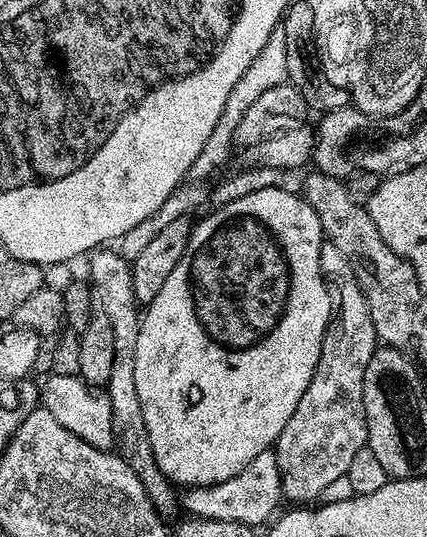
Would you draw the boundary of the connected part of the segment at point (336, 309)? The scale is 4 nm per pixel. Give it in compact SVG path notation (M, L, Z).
M325 241L320 250L320 268L324 284L328 286L332 302L332 319L322 341L322 353L318 357L318 365L314 369L314 377L310 377L310 385L306 385L306 393L302 393L302 401L298 401L298 409L294 409L294 417L286 421L286 429L276 439L274 450L280 466L280 490L289 504L304 505L323 496L326 485L338 481L338 477L348 474L350 461L365 447L368 441L366 425L366 409L364 408L364 378L366 365L370 365L370 357L374 357L378 340L374 321L370 321L370 309L366 305L366 297L358 285L358 277L354 277L354 269L346 256L338 249L338 245Z

